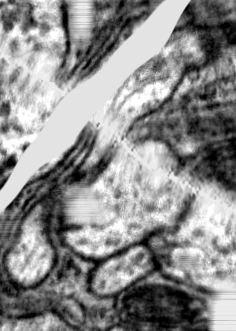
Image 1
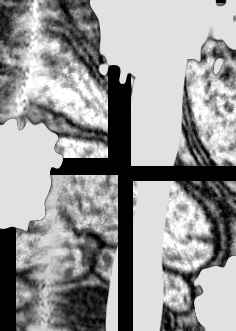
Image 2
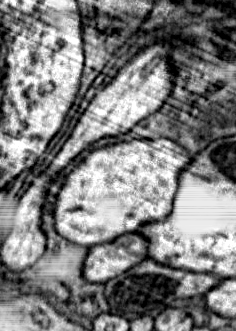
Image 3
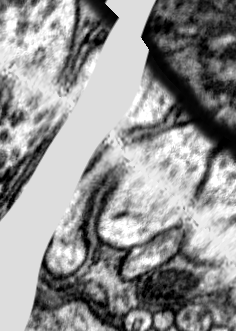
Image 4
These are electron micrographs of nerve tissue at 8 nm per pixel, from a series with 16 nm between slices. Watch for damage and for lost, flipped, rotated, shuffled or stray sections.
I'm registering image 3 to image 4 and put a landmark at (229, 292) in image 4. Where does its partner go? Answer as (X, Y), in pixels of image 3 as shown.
(207, 297)

